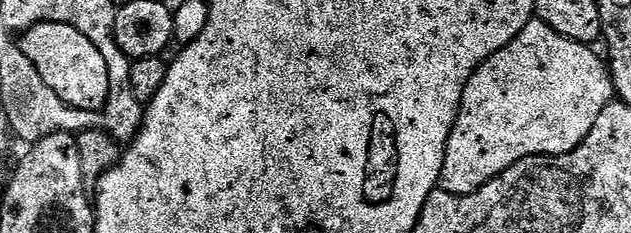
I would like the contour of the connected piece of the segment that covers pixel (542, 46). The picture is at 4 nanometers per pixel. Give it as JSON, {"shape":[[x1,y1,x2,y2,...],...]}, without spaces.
{"shape":[[533,18,531,23,527,23,522,29,522,33,518,33,518,37,514,37,514,41,510,41,510,45,506,45,498,53,491,55,477,69,474,77,470,77,468,84,464,86,464,96,460,102,460,112,458,113,456,124,450,133,448,144,446,145,439,186,443,190,449,191,451,195,473,195,475,191,482,190,491,179,498,178,501,173,506,169,510,169,518,161,533,157,569,155,574,148,582,145,582,141,588,136,590,129,594,129,594,125,598,121,602,109,606,109,606,105,613,102,614,99,612,73,609,64,601,56,600,60,592,50,593,48,589,44,576,43,573,39,567,39,558,33,554,33,554,29,550,29,550,25,546,25,541,19]]}

